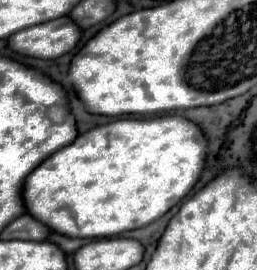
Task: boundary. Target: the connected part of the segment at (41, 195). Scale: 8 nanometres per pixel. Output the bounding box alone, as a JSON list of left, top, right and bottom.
[25,116,207,238]

